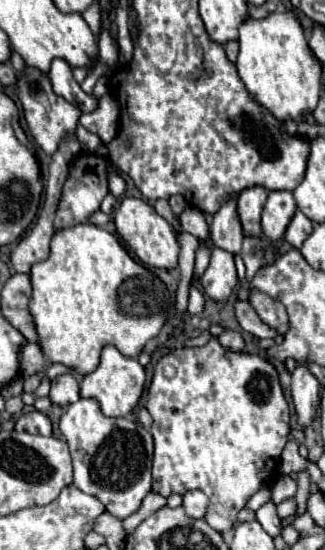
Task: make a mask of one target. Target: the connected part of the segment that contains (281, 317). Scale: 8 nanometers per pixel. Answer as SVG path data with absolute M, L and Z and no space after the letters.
M252 292L250 294L250 304L254 306L254 310L258 312L258 316L272 328L276 328L280 334L286 334L288 330L288 316L286 310L280 302L272 300L270 296L262 294L262 292Z

